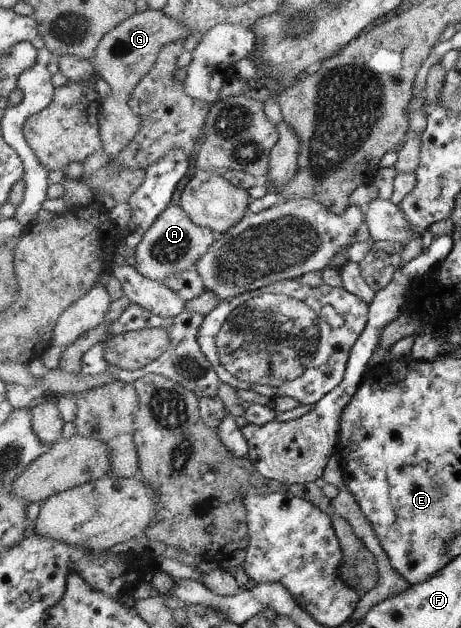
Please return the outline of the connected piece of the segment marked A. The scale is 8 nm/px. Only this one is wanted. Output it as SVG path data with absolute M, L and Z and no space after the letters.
M180 202L172 203L136 247L137 270L150 279L166 284L170 277L177 276L178 273L190 267L195 267L198 260L213 247L216 236L212 229L197 225Z

